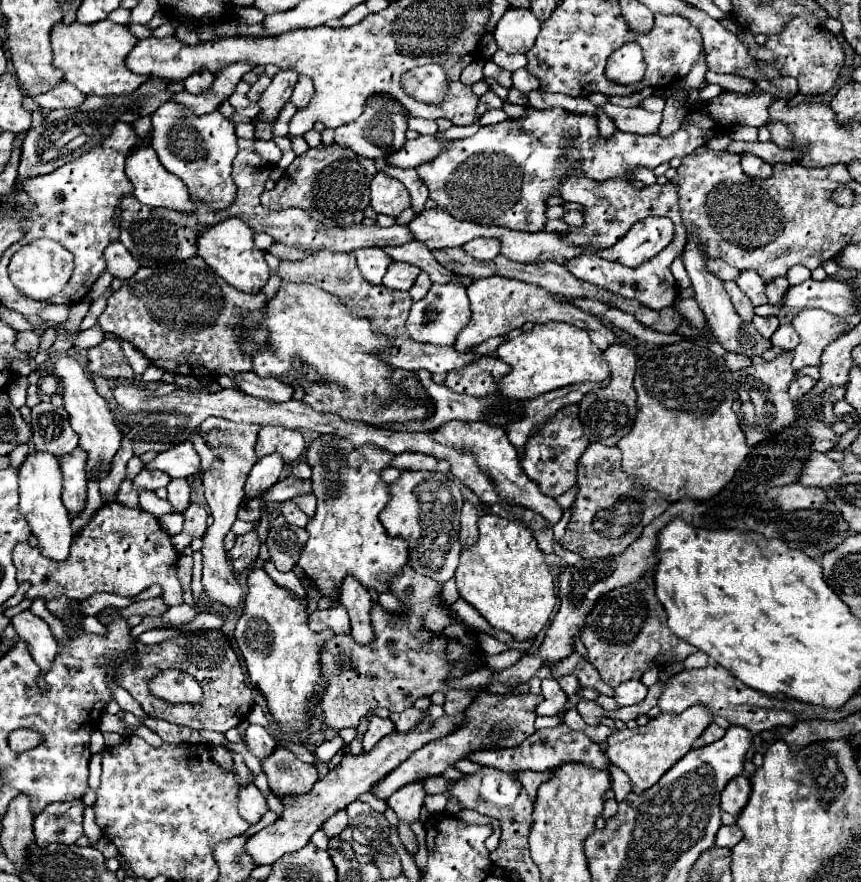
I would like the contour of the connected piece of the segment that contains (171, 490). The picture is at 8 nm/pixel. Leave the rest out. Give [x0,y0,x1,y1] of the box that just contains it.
[168,479,190,513]

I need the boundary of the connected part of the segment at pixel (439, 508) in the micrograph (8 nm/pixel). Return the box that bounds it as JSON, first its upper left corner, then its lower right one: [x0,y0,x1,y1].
[380,471,462,583]

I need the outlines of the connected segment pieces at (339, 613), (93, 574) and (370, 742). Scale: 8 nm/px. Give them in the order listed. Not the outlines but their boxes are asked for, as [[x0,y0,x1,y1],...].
[[310,605,350,635],[13,501,182,605],[364,713,394,751]]

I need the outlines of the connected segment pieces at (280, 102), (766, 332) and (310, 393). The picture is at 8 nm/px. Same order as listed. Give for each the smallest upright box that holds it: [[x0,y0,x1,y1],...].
[[256,71,298,123],[752,317,778,339],[244,281,434,425]]

